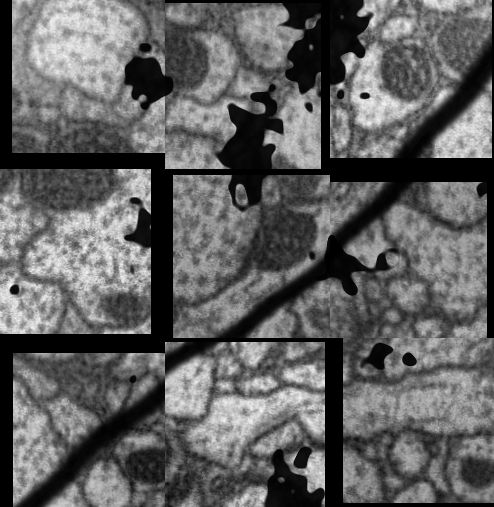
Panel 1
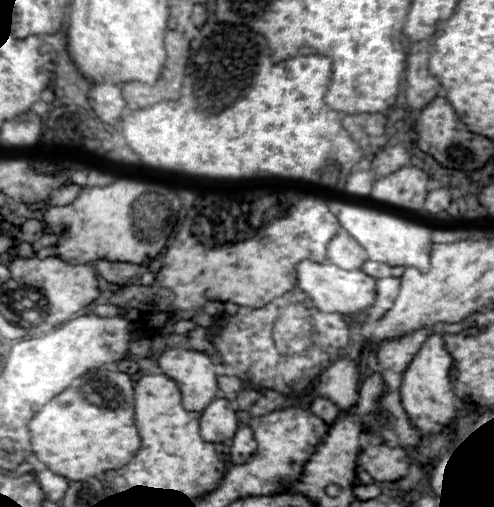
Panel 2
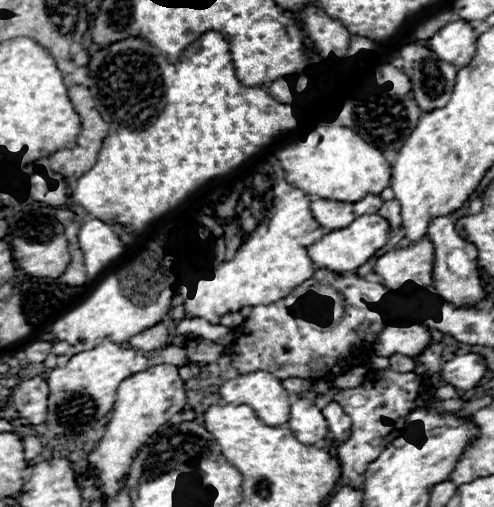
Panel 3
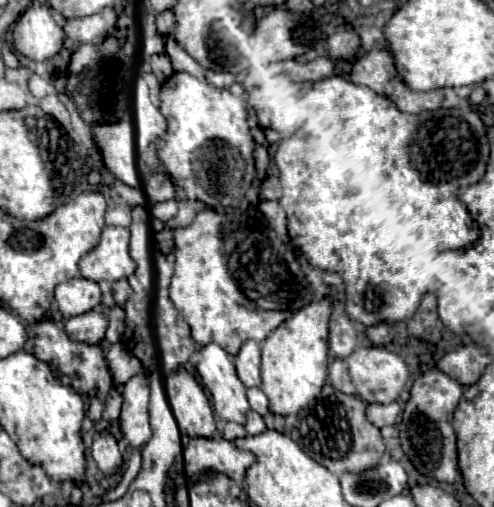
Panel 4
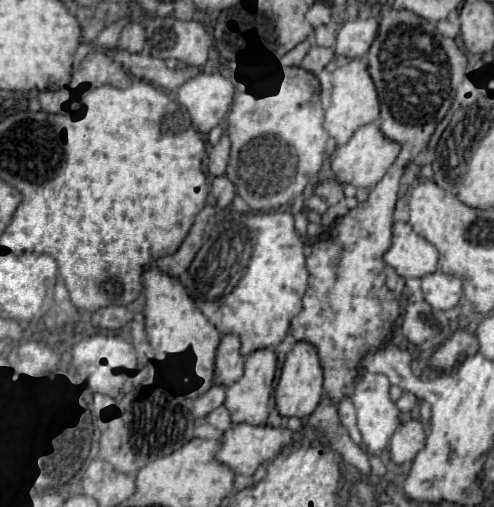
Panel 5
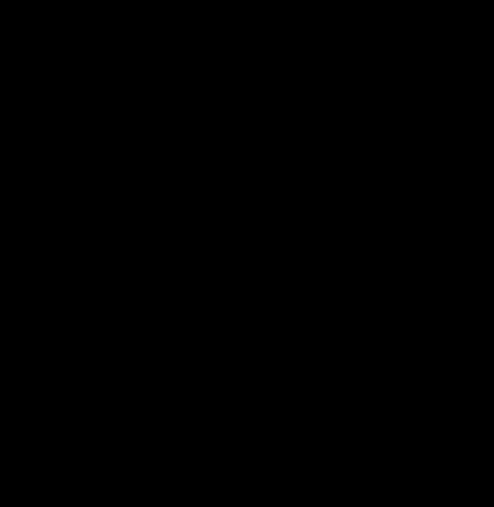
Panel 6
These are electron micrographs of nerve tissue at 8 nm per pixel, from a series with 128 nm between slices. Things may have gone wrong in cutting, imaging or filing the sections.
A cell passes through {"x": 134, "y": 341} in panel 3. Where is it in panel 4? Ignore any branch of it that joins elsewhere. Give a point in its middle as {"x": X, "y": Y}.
{"x": 159, "y": 188}

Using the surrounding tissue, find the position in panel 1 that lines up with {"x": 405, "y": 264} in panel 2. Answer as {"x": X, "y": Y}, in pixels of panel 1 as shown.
{"x": 200, "y": 394}

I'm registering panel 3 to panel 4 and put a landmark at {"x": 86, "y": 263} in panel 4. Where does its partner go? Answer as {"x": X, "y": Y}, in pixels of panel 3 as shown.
{"x": 273, "y": 422}

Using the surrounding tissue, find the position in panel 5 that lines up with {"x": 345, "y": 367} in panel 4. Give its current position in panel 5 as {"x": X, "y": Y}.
{"x": 138, "y": 359}

